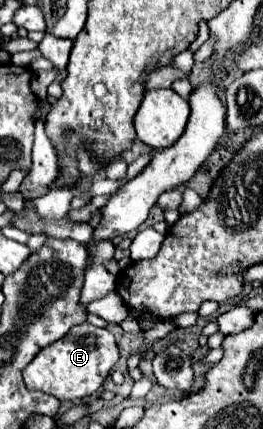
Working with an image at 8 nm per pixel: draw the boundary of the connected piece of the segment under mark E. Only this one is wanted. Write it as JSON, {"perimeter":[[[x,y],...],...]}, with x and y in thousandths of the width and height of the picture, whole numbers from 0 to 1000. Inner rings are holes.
{"perimeter":[[[316,751],[278,760],[217,797],[163,811],[133,839],[95,853],[87,881],[110,909],[194,918],[217,932],[316,932],[369,918],[445,839],[452,811],[437,783],[407,765],[369,765],[338,751]]]}

